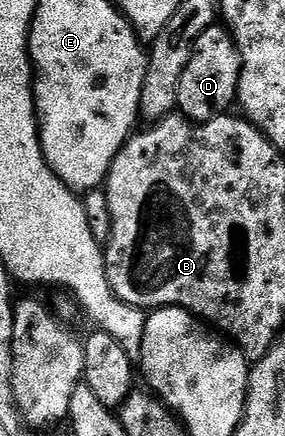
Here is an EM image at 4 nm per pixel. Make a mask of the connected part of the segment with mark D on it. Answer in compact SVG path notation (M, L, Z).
M223 24L211 25L206 31L202 31L202 36L194 47L194 55L190 55L186 71L182 71L182 79L178 83L176 108L190 121L212 121L215 117L225 116L231 110L228 108L237 104L239 91L240 52L236 40Z

